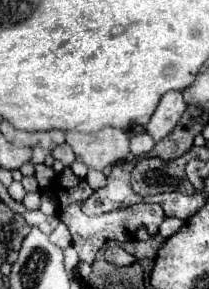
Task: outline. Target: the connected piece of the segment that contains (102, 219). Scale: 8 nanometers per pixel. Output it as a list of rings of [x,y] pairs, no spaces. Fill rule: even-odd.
[[[65,168],[59,176],[59,182],[55,186],[55,196],[57,196],[57,218],[69,228],[71,236],[73,236],[73,246],[79,254],[81,262],[93,264],[95,254],[99,252],[99,248],[107,242],[107,240],[119,240],[119,242],[129,242],[135,238],[135,230],[139,226],[145,226],[149,234],[157,234],[161,222],[165,220],[165,212],[159,204],[133,204],[127,208],[119,208],[107,214],[99,214],[99,216],[85,216],[81,212],[81,204],[85,202],[85,198],[91,196],[91,188],[87,186],[87,182],[79,176],[73,174],[71,168]]]

